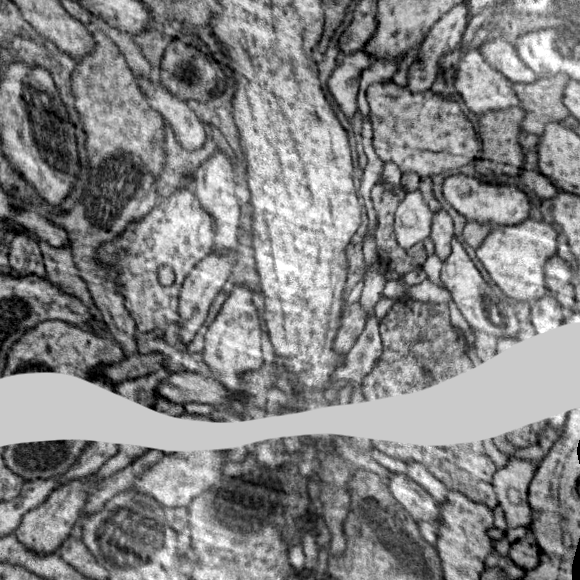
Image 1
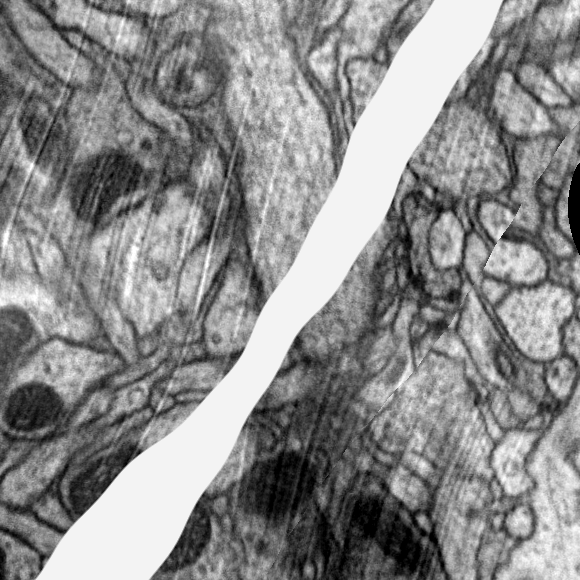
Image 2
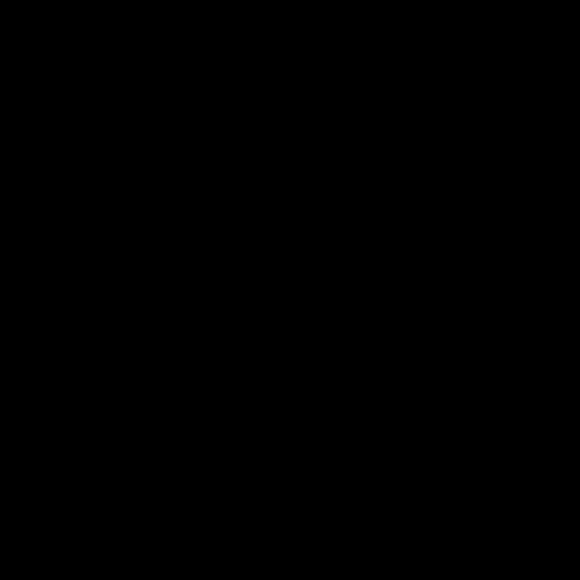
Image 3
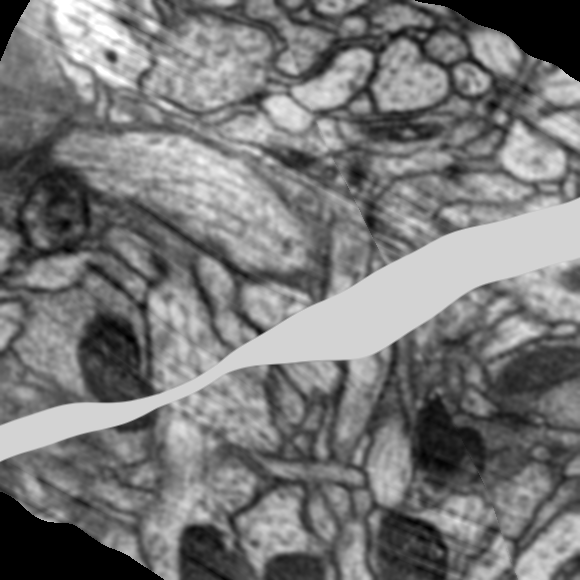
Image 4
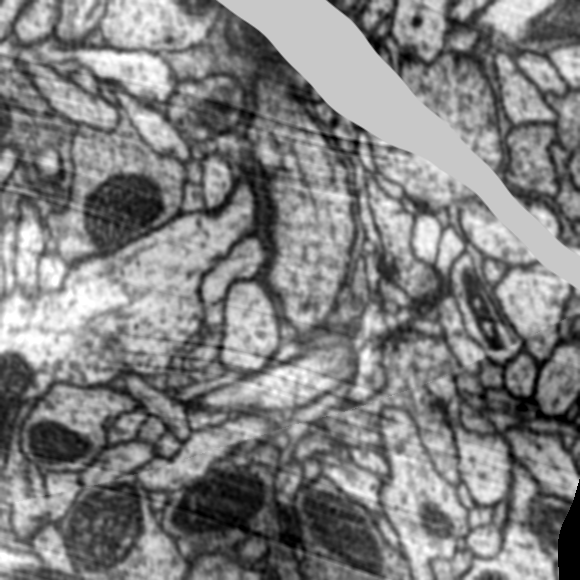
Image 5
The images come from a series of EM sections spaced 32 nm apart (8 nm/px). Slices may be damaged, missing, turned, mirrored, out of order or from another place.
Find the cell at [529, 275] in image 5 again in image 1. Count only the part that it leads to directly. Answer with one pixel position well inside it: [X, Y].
[515, 255]

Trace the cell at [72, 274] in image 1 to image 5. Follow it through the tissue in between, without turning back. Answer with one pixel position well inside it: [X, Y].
[51, 274]

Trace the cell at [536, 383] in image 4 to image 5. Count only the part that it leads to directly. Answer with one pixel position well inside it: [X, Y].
[354, 579]

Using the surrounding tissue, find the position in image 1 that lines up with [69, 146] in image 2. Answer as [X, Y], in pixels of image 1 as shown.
[76, 138]

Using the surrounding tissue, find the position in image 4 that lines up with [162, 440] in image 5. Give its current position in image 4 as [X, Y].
[353, 498]

